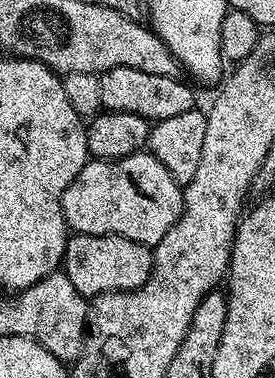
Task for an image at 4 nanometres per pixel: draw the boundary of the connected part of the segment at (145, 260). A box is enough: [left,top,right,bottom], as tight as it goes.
[63,233,153,299]

